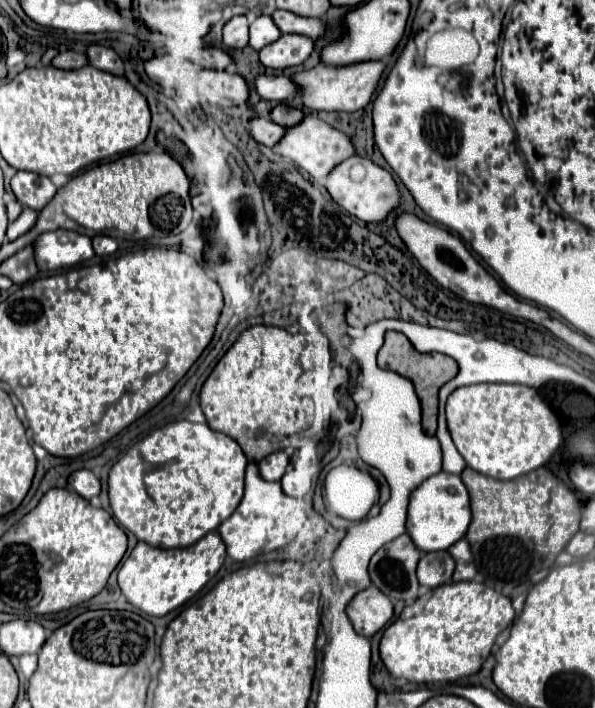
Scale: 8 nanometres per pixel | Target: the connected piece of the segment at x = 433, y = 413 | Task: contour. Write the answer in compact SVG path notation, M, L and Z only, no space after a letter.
M387 332L385 334L385 344L383 344L383 348L379 350L379 356L377 356L377 364L379 364L379 368L397 372L397 374L409 378L415 384L415 392L419 396L421 412L423 412L423 420L421 420L423 430L425 430L425 434L433 436L435 430L437 430L437 404L439 404L437 392L445 382L449 382L457 374L457 362L453 358L445 356L445 354L421 354L413 348L413 344L403 334Z

